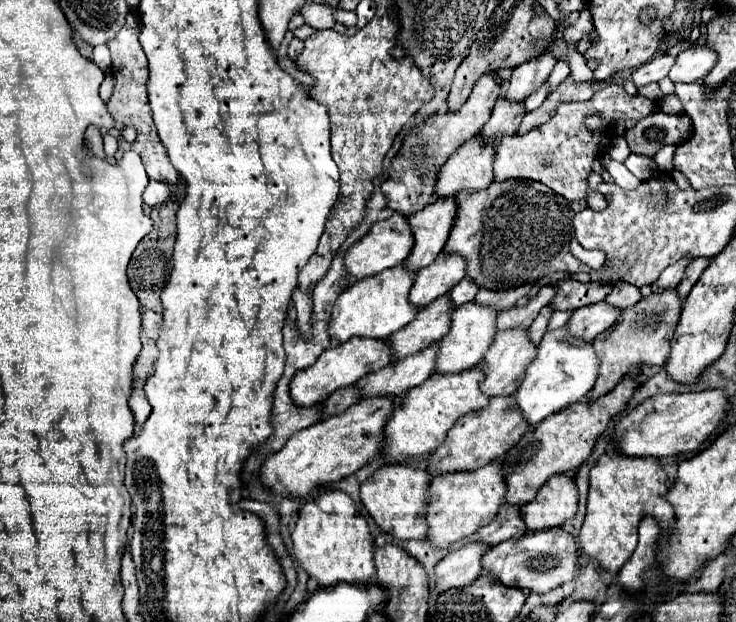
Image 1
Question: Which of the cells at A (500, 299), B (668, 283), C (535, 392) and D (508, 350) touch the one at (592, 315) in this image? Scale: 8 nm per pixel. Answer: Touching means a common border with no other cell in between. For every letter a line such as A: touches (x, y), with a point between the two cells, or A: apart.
A: apart
B: apart
C: touches (575, 335)
D: apart

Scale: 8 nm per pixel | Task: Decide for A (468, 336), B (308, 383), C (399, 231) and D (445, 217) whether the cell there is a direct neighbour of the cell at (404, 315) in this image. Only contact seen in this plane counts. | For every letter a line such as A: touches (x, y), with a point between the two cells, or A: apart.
A: apart
B: touches (359, 336)
C: touches (378, 272)
D: touches (409, 268)

